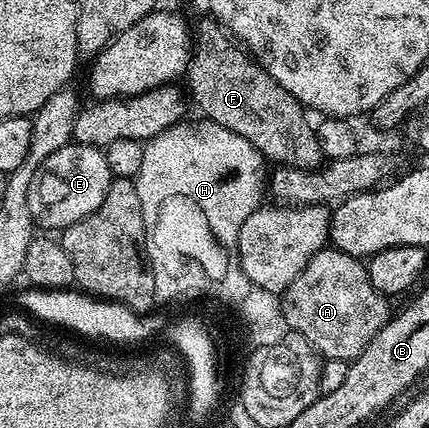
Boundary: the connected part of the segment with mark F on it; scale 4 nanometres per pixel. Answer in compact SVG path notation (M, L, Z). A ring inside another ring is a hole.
M208 20L195 26L193 57L189 60L187 94L193 102L206 114L208 121L214 126L227 128L233 134L243 136L255 144L255 148L270 163L277 166L294 166L300 170L316 170L322 165L323 155L319 148L317 131L305 119L306 111L291 92L283 87L264 70L234 39L228 30L216 20Z

